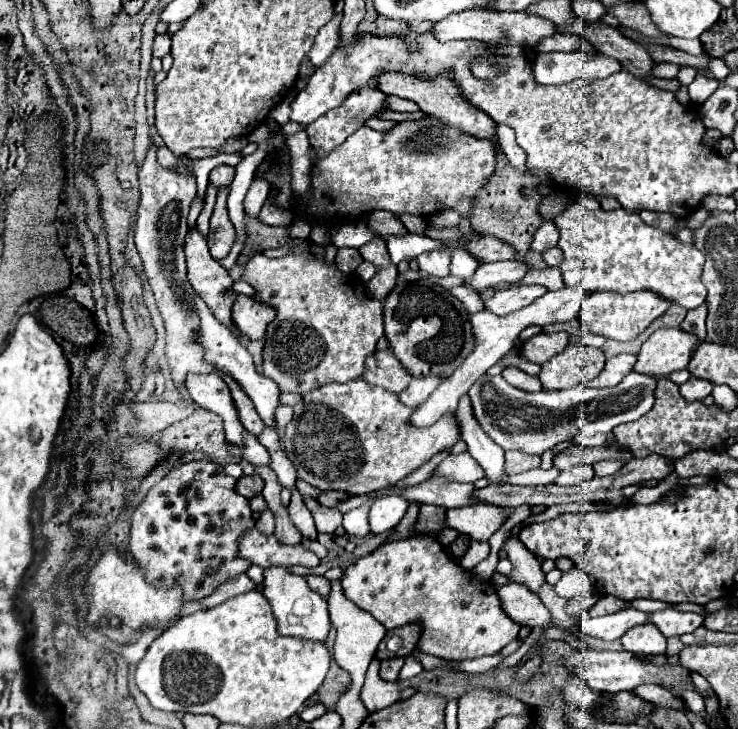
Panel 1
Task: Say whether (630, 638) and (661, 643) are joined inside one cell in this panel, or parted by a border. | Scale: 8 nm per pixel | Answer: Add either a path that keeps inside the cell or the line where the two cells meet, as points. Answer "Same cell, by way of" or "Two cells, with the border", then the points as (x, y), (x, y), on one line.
Same cell, by way of (645, 640)

